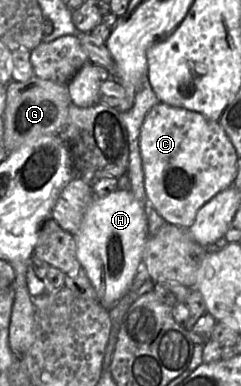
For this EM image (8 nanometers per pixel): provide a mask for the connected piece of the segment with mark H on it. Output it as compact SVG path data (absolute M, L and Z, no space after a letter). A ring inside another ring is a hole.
M117 189L102 197L94 197L74 235L77 260L93 286L98 301L110 308L127 292L142 266L148 238L145 207L131 191Z

